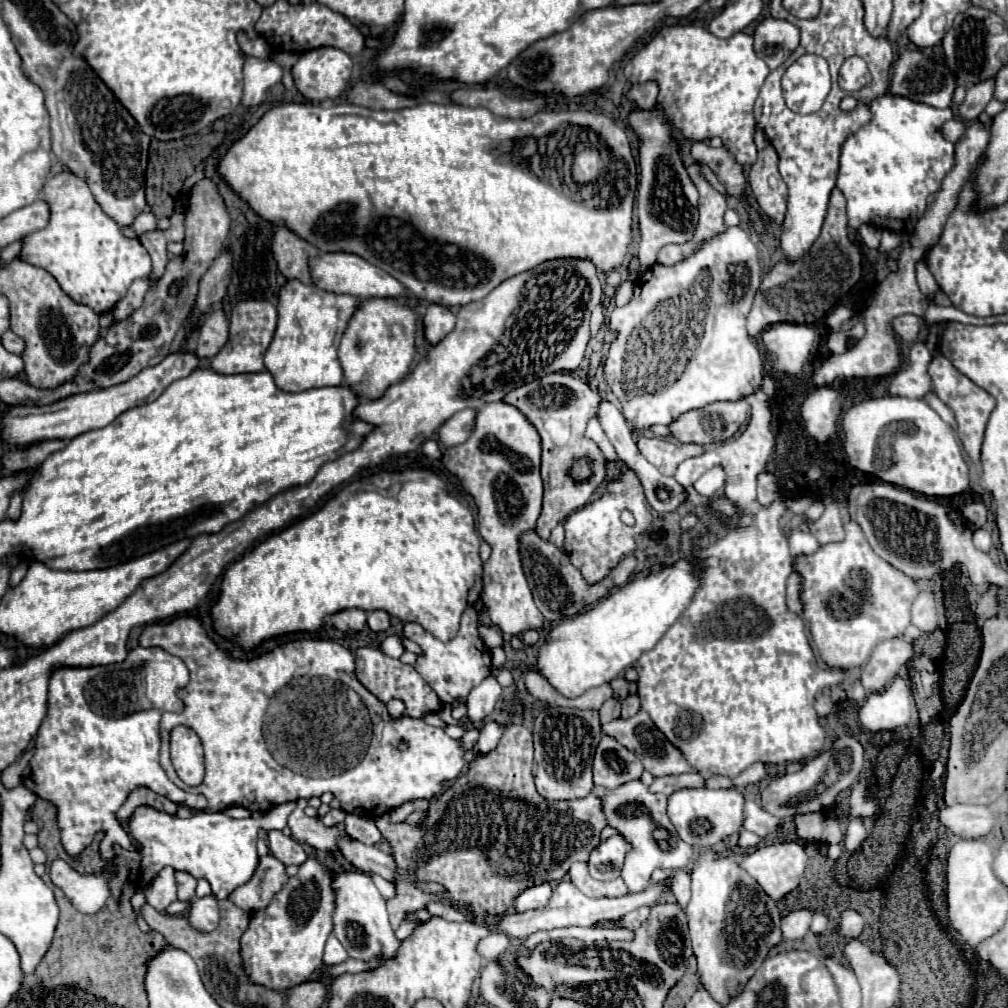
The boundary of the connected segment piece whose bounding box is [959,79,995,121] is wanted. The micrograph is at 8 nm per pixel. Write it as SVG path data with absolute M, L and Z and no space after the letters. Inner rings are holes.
M993 79L983 81L981 85L973 85L973 89L967 91L965 101L959 105L959 117L963 121L977 121L977 117L983 113L985 105L993 99Z

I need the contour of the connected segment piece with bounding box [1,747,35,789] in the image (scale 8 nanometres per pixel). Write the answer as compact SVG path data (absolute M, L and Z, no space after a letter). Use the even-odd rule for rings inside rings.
M35 747L27 750L17 761L17 763L13 763L13 765L9 765L9 769L5 769L3 773L1 773L1 781L3 781L3 785L5 787L9 787L9 789L13 789L13 787L17 787L17 785L21 785L22 783L22 774L25 770L25 767L28 766L30 759L33 757L35 753Z

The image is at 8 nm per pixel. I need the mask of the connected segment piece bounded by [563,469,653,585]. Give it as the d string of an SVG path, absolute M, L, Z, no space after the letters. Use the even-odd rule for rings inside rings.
M625 469L603 487L603 495L599 497L599 501L587 503L581 511L577 509L565 519L563 551L581 571L583 579L593 585L611 573L611 569L621 561L621 555L629 555L637 549L637 537L651 527L651 521L653 515L645 501L641 481L633 469ZM623 509L629 509L635 515L635 527L627 527L621 523L619 515Z

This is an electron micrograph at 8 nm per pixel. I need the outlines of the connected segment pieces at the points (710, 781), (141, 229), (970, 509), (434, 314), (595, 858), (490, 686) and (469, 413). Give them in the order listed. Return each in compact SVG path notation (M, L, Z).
M711 775L705 779L705 787L707 789L729 789L733 787L733 781L729 777L721 777L721 775Z
M141 211L139 215L135 215L131 227L135 229L137 235L143 235L143 233L147 233L147 231L157 229L157 219L155 219L153 213L145 213L145 211Z
M969 503L963 507L963 515L973 527L983 527L987 521L987 507L983 503Z
M429 305L427 313L425 313L425 337L429 343L437 343L441 341L441 337L445 337L445 333L449 333L455 325L455 315L449 307L445 305Z
M619 835L609 837L591 853L591 859L589 859L591 875L601 881L609 881L609 879L619 877L619 873L623 869L625 855L631 849L633 849L631 843L625 841L623 837L619 837Z
M489 675L481 685L471 689L471 693L467 695L467 701L465 701L469 723L479 723L485 717L489 717L493 713L499 697L501 697L501 685L497 683L497 679L493 675Z
M463 409L461 413L455 413L449 421L445 421L445 425L441 425L439 441L447 447L465 443L475 429L475 417L477 417L475 409Z

